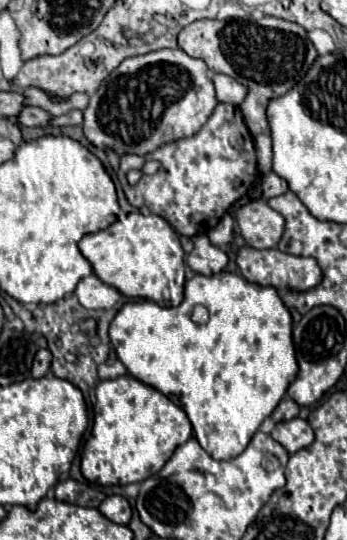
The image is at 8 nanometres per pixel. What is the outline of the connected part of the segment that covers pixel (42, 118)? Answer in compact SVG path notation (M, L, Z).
M23 107L21 113L17 115L19 123L25 127L45 127L51 119L51 115L47 115L43 109L39 107Z

